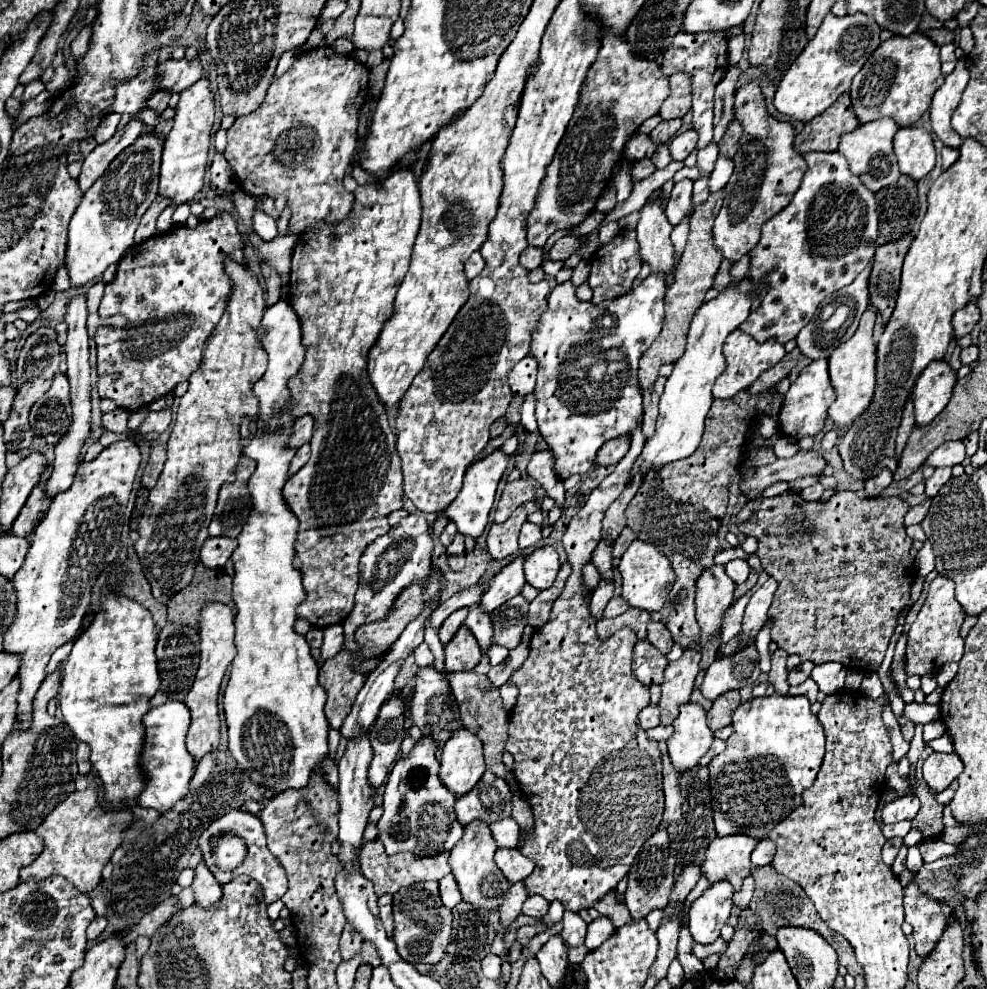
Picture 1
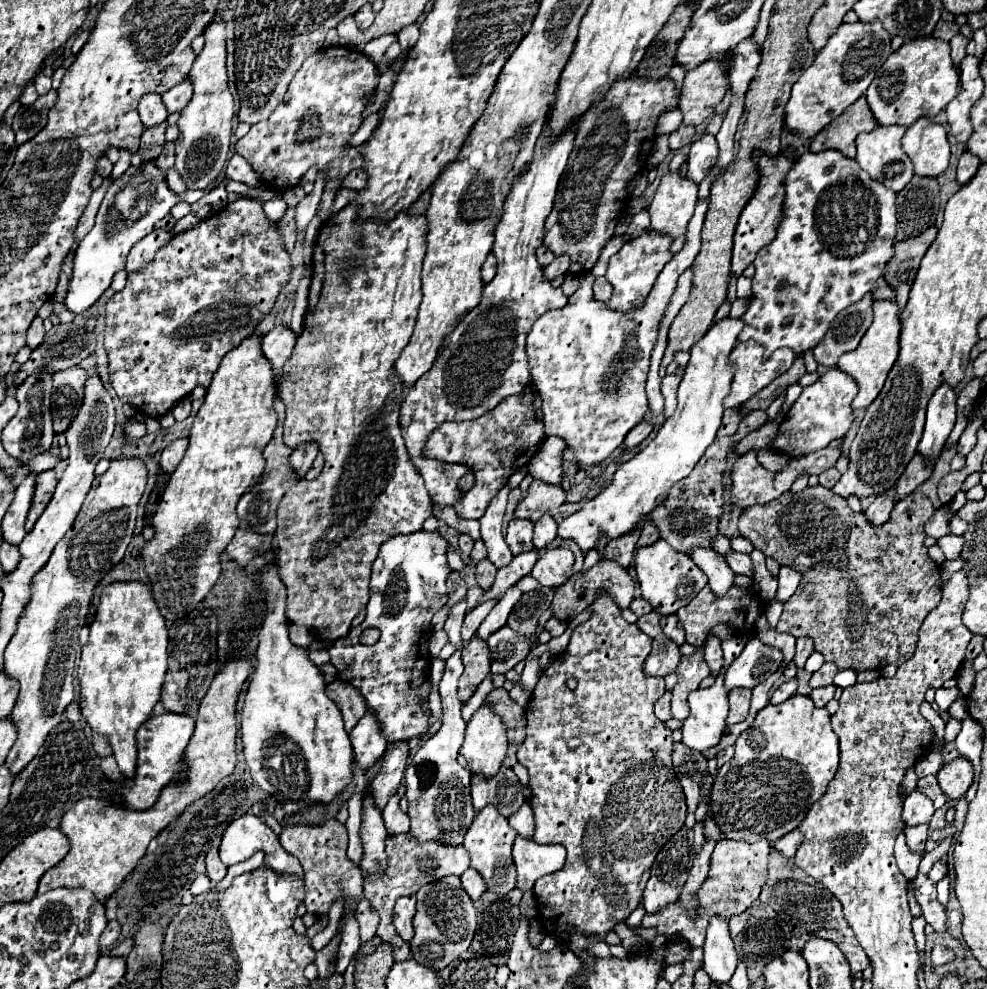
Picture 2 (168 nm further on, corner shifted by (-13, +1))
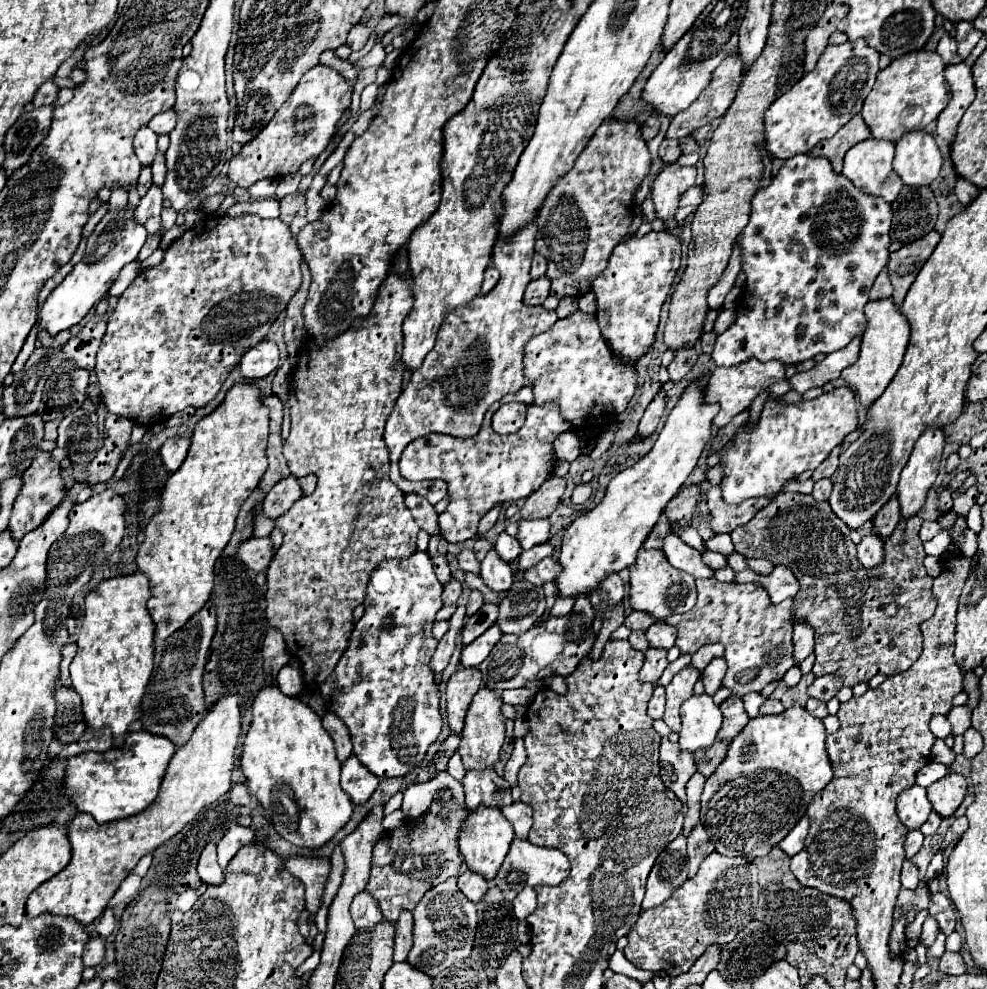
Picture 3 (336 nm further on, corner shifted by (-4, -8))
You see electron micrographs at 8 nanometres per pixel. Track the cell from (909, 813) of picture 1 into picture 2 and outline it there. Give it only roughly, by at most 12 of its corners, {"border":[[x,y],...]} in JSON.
{"border":[[914,790],[906,796],[906,826],[926,824],[934,814],[932,800]]}

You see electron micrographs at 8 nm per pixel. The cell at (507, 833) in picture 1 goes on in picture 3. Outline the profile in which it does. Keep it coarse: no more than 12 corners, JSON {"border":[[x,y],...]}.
{"border":[[511,803],[501,813],[515,829],[525,839],[531,829],[531,807]]}

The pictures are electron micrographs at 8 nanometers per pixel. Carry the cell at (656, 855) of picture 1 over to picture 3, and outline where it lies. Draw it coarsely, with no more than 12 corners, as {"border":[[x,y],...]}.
{"border":[[685,837],[665,847],[647,879],[643,909],[687,881]]}

